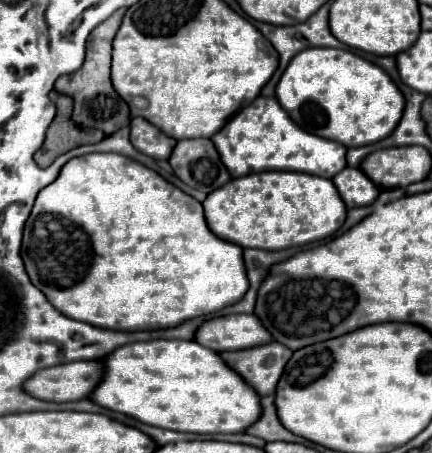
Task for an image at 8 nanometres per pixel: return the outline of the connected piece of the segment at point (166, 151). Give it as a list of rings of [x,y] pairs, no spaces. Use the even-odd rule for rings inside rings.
[[[133,118],[129,128],[131,128],[129,138],[131,138],[133,146],[147,156],[169,158],[169,154],[173,152],[173,146],[177,144],[177,140],[173,140],[167,134],[163,134],[161,130],[157,130],[157,126],[147,122],[145,118]]]

